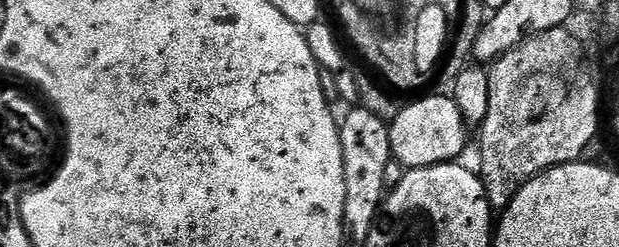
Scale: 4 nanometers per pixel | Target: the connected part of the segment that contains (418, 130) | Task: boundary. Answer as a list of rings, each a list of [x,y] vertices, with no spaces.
[[[427,95],[416,103],[411,103],[400,110],[398,117],[390,123],[391,128],[391,157],[403,168],[432,167],[438,163],[450,163],[460,158],[459,154],[467,147],[467,130],[469,124],[463,118],[461,109],[457,109],[454,98],[443,95]]]

